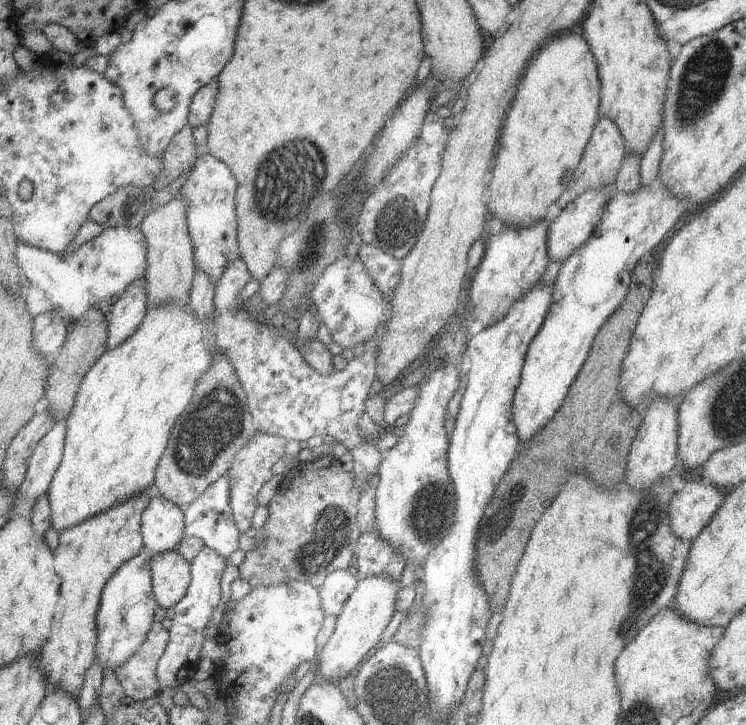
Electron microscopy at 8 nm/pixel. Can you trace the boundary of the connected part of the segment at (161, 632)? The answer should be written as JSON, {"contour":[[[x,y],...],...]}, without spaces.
{"contour":[[[152,623],[142,646],[115,670],[126,697],[135,701],[156,698],[160,692],[157,664],[164,654],[168,639],[169,631],[162,627],[162,623]]]}

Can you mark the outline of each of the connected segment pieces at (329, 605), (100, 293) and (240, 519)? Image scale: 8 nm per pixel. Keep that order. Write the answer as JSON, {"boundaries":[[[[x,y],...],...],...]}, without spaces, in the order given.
{"boundaries":[[[[338,569],[331,572],[319,587],[321,605],[326,616],[338,616],[348,597],[356,590],[358,578],[352,572]]],[[[110,227],[104,229],[96,238],[85,242],[80,248],[72,253],[54,254],[53,252],[39,249],[17,240],[17,247],[14,249],[20,272],[26,275],[30,285],[25,289],[27,294],[26,309],[35,318],[38,314],[56,314],[64,320],[68,332],[75,322],[80,322],[88,316],[90,310],[97,308],[99,314],[108,318],[117,300],[120,300],[122,293],[134,282],[145,278],[147,267],[147,244],[145,236],[139,227]]],[[[258,430],[256,434],[235,455],[235,467],[231,472],[230,506],[233,519],[240,533],[245,533],[252,526],[254,511],[259,506],[256,501],[258,491],[272,478],[272,466],[284,456],[287,440]]]]}

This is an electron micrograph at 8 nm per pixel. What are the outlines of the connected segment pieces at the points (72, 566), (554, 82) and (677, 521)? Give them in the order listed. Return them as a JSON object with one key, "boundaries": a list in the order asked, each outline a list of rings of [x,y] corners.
{"boundaries":[[[[155,486],[59,534],[59,546],[53,555],[54,570],[62,579],[60,600],[52,617],[46,646],[38,654],[40,670],[46,676],[52,692],[63,689],[78,700],[85,674],[95,662],[95,646],[98,642],[96,617],[101,592],[120,565],[138,556],[140,548],[144,546],[140,534],[141,514],[153,494],[159,494]]],[[[579,30],[554,36],[549,44],[530,60],[497,142],[493,175],[485,196],[489,217],[500,218],[504,226],[525,229],[551,214],[552,204],[558,202],[572,180],[593,128],[600,118],[600,91],[601,84],[594,56]]],[[[685,482],[682,490],[673,494],[669,502],[672,534],[691,543],[712,520],[720,505],[724,504],[724,491],[703,482]]]]}

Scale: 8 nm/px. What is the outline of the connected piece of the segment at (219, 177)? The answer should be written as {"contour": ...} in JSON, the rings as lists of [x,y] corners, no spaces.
{"contour":[[[200,154],[185,184],[176,197],[187,203],[187,229],[194,245],[193,261],[198,271],[205,272],[216,284],[228,265],[239,257],[235,192],[237,182],[232,171],[210,154]]]}

